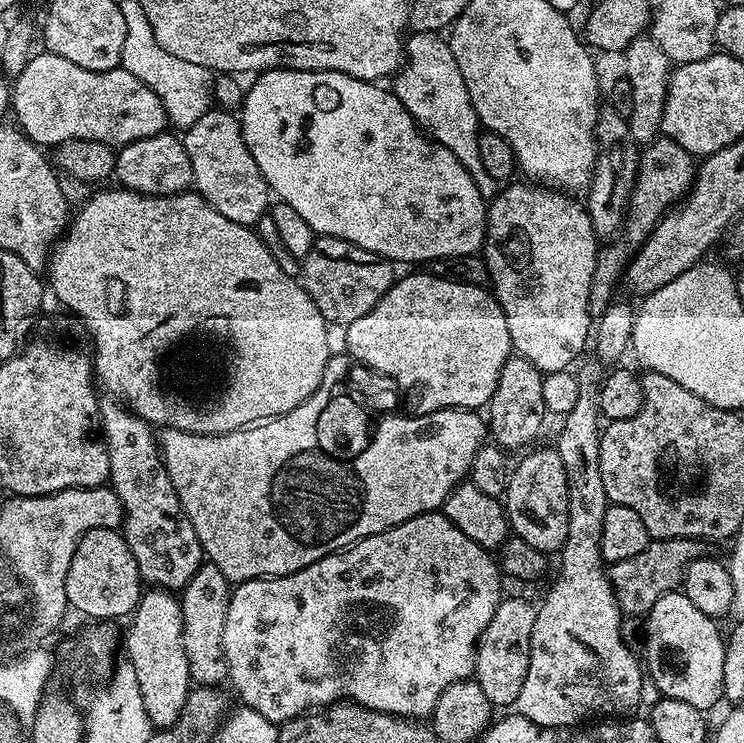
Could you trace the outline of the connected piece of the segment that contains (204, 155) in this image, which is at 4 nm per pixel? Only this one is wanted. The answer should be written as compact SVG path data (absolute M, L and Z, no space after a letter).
M211 110L190 125L183 133L182 139L186 146L186 154L190 158L194 191L206 202L210 202L210 206L214 206L218 214L230 218L230 222L255 226L269 211L270 189L262 170L258 170L258 162L254 162L254 154L250 154L250 146L246 146L239 119L233 113L231 116L228 112Z

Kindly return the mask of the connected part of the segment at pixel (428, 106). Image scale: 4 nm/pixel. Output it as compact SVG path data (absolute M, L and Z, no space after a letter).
M412 32L407 37L402 67L395 73L394 91L396 97L406 106L406 110L416 119L416 125L436 143L446 146L462 166L474 178L478 190L486 198L491 198L498 191L498 182L486 174L482 158L478 158L478 136L482 131L480 119L476 117L466 82L454 62L454 54L447 39L438 32Z

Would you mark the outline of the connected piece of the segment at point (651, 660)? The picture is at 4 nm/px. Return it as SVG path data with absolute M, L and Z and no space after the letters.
M680 590L658 598L648 611L646 623L648 637L644 640L642 660L661 697L678 698L678 702L690 702L690 706L701 710L709 710L716 703L721 703L726 640L722 632L720 636L720 628L716 625L719 623L713 617L702 614L702 610L698 610L698 606L694 606L694 602L690 602L690 598L686 598Z

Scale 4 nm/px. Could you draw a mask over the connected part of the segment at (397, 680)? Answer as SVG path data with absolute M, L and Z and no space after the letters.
M439 511L415 516L390 530L358 540L349 548L332 552L294 574L239 581L231 589L226 610L226 626L222 632L228 680L236 687L236 692L240 695L239 703L243 707L262 714L262 718L277 726L305 712L341 702L361 704L363 708L378 710L391 716L402 716L405 720L423 721L431 717L434 706L438 698L442 698L442 690L446 690L446 686L469 679L475 673L476 641L486 630L486 626L490 626L490 618L494 618L494 610L502 599L500 580L502 581L502 573L493 553L478 546L478 542L466 538L466 534L462 534L462 530L454 526L454 522L450 522Z

